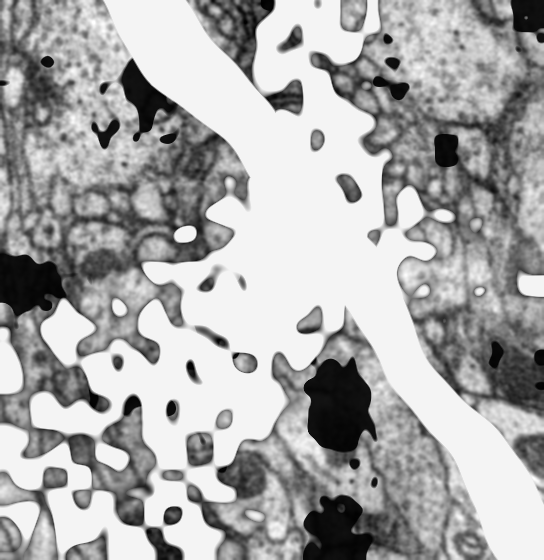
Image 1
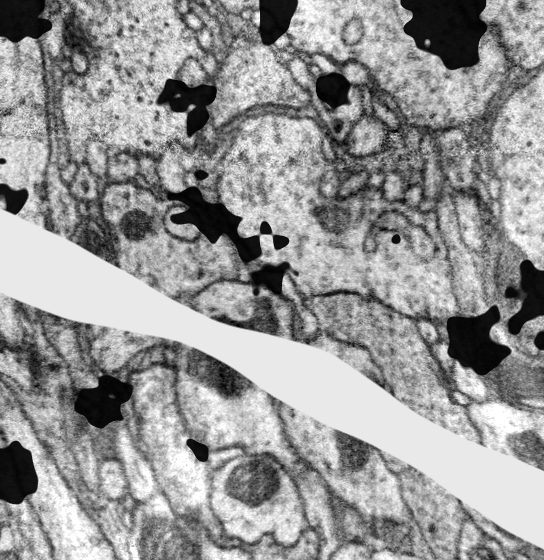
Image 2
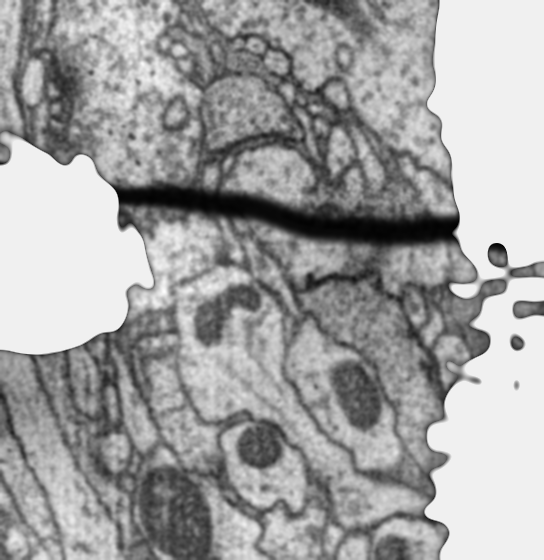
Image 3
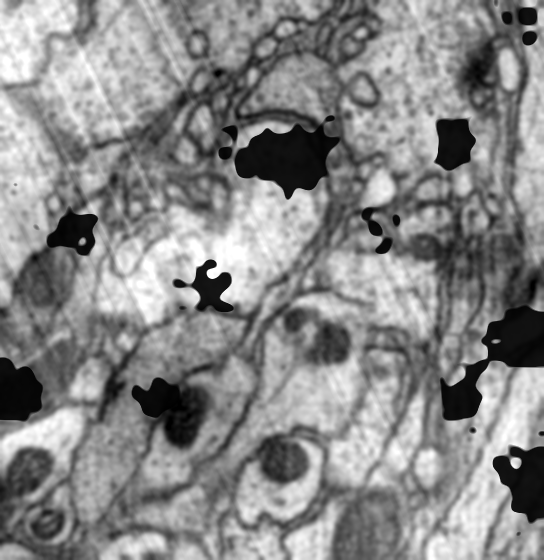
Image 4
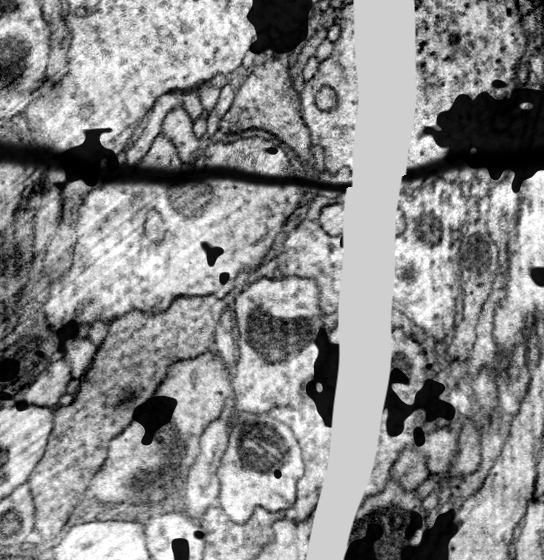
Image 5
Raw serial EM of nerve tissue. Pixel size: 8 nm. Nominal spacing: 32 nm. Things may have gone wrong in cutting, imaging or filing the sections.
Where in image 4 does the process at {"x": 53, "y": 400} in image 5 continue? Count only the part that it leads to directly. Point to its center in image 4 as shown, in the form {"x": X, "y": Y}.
{"x": 88, "y": 385}

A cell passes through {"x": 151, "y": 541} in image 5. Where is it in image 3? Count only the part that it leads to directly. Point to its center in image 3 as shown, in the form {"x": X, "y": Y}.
{"x": 353, "y": 556}

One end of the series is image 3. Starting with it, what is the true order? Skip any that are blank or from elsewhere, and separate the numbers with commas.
3, 4, 1, 2, 5

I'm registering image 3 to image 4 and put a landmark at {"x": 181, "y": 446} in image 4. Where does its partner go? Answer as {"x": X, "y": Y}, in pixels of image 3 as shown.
{"x": 364, "y": 430}

